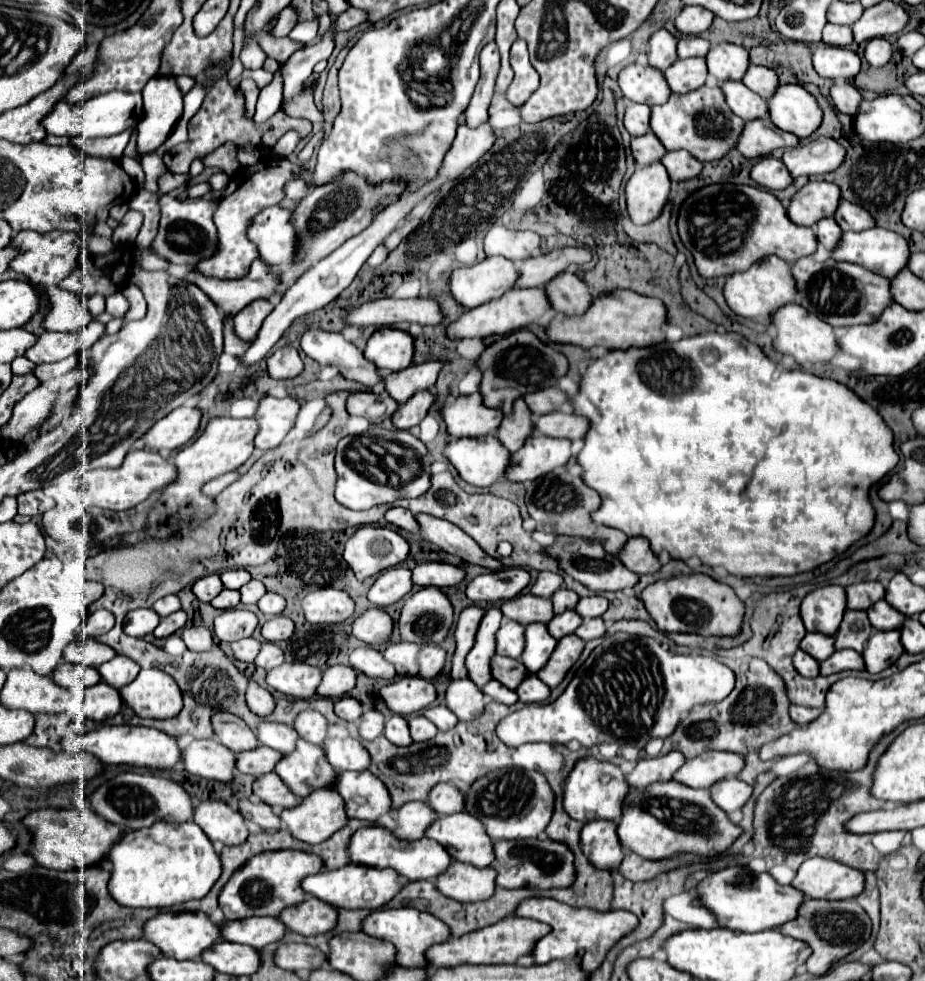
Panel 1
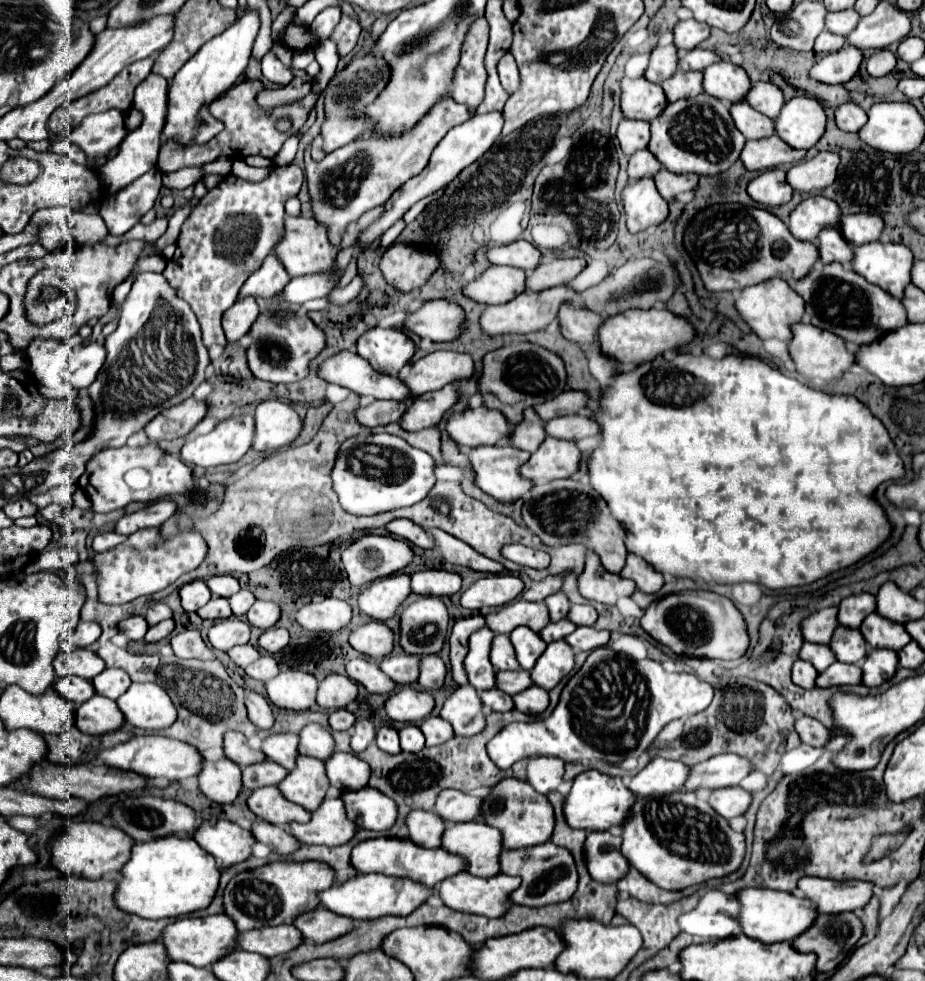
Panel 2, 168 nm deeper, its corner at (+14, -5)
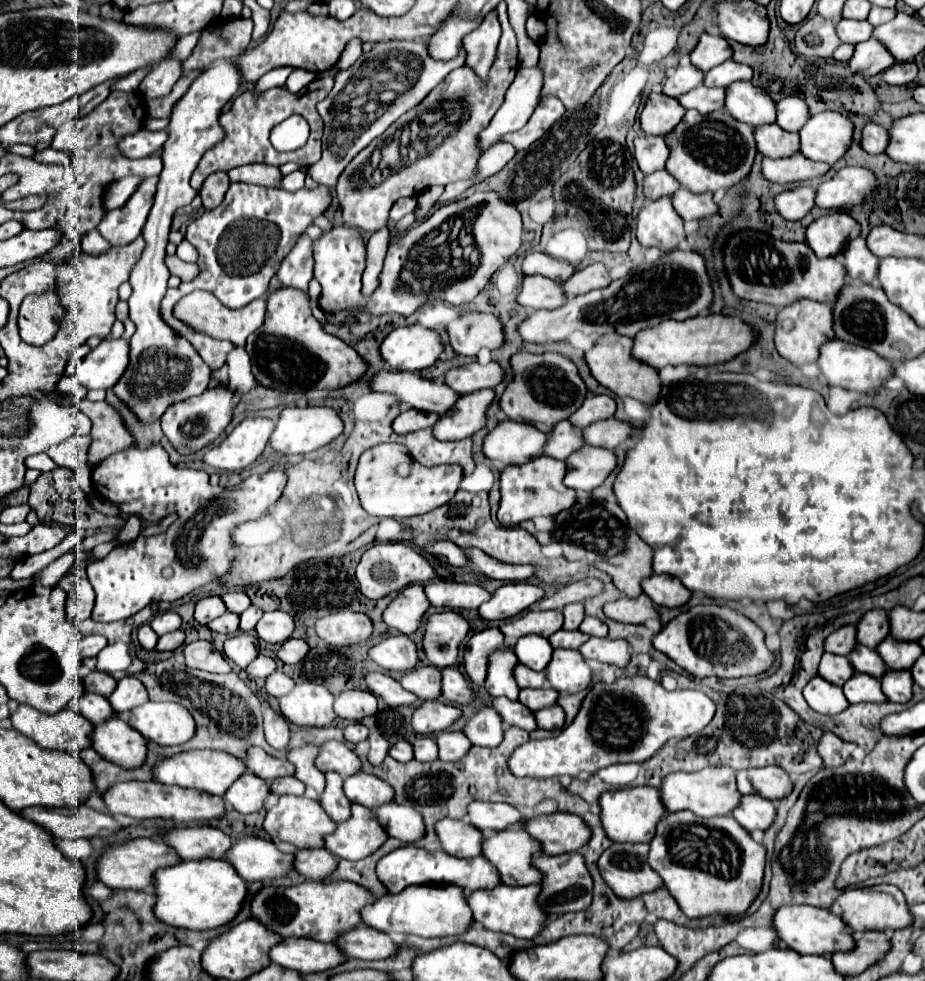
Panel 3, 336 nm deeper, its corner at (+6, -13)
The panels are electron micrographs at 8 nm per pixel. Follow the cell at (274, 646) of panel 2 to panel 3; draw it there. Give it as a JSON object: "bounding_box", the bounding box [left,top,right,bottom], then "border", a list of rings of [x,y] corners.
{"bounding_box":[278,638,308,664],"border":[[[288,638],[280,650],[278,650],[278,658],[284,662],[284,664],[296,664],[300,662],[308,652],[308,644],[304,640],[294,640],[294,638]]]}

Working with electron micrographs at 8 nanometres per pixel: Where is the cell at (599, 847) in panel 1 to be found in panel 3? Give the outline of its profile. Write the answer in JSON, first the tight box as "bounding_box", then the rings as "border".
{"bounding_box":[598,844,662,898],"border":[[[618,844],[606,848],[598,860],[604,882],[620,898],[634,898],[662,886],[662,880],[648,868],[648,844]]]}

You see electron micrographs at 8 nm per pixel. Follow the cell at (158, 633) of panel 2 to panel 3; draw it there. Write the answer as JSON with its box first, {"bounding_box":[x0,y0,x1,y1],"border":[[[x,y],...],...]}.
{"bounding_box":[156,630,184,650],"border":[[[174,630],[174,632],[170,632],[170,634],[164,634],[164,636],[160,636],[160,640],[158,640],[158,644],[156,644],[156,650],[176,650],[178,646],[182,646],[182,642],[184,642],[184,632],[182,630]]]}

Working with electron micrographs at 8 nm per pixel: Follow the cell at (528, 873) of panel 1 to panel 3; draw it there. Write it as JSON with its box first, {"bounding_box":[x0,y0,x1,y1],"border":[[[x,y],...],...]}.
{"bounding_box":[532,852,592,914],"border":[[[570,852],[570,854],[558,854],[558,856],[536,856],[532,860],[532,866],[542,872],[542,890],[536,898],[538,906],[546,914],[566,914],[566,912],[580,912],[588,908],[592,900],[592,878],[588,874],[588,868],[584,864],[584,858],[580,852]]]}

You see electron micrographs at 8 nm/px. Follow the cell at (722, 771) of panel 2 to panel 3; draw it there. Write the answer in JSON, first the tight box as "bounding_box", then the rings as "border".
{"bounding_box":[736,766,792,800],"border":[[[778,766],[738,770],[736,780],[740,794],[760,794],[768,800],[780,800],[792,790],[792,778]]]}

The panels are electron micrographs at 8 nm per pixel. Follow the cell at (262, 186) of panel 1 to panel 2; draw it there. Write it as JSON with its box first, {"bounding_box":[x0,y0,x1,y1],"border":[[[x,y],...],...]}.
{"bounding_box":[164,166,304,348],"border":[[[276,166],[274,172],[260,184],[246,182],[238,176],[228,176],[212,188],[182,224],[178,236],[178,250],[168,260],[164,276],[176,290],[176,296],[190,304],[202,330],[206,348],[218,344],[226,346],[220,318],[226,308],[236,302],[236,296],[252,272],[274,250],[276,240],[284,236],[284,204],[288,198],[298,196],[304,174],[298,166]]]}

